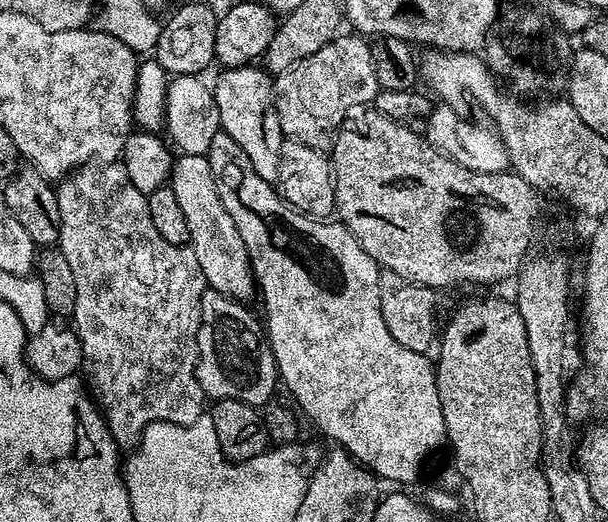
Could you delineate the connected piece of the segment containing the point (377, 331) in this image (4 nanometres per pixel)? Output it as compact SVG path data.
M219 130L211 140L211 145L207 154L211 173L215 173L215 189L219 189L219 197L223 201L223 209L231 213L231 221L235 221L235 229L239 229L239 237L243 237L243 245L247 245L249 254L249 264L253 270L253 282L256 290L261 295L261 303L265 306L265 315L263 314L263 331L267 336L267 342L271 353L275 357L277 374L283 387L293 394L295 402L301 406L301 411L326 435L329 439L334 439L338 448L344 449L361 464L362 467L368 467L378 480L390 479L393 485L405 485L401 483L413 483L421 475L421 466L429 459L429 454L437 446L446 442L445 422L443 421L443 409L439 405L439 389L437 388L437 373L435 363L428 354L411 349L403 349L391 333L387 333L387 324L383 321L383 309L379 309L379 277L382 268L359 245L359 241L353 236L344 223L340 221L322 221L312 219L310 215L304 215L302 211L296 211L290 207L280 194L275 190L274 184L263 181L259 173L247 161L247 153L239 149L239 145L226 132Z

